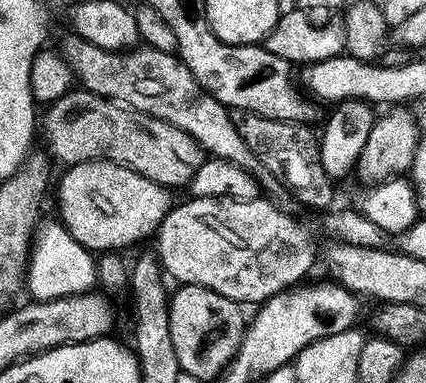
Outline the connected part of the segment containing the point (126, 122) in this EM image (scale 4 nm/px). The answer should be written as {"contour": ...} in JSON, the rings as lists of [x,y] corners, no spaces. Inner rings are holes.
{"contour":[[[71,88],[66,91],[66,94],[49,103],[45,110],[46,115],[43,118],[41,115],[40,118],[40,136],[42,132],[42,138],[47,146],[45,149],[55,163],[66,162],[67,167],[75,166],[77,162],[108,160],[132,168],[140,176],[148,176],[148,180],[161,186],[184,188],[189,185],[191,176],[204,160],[202,147],[197,142],[193,142],[184,131],[147,114],[136,112],[128,106],[121,106],[119,102],[96,96],[90,90]]]}

